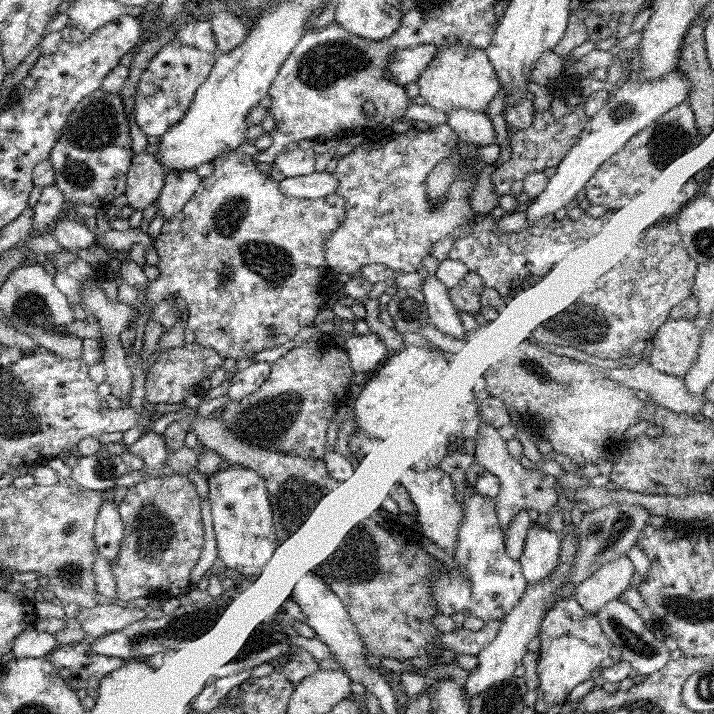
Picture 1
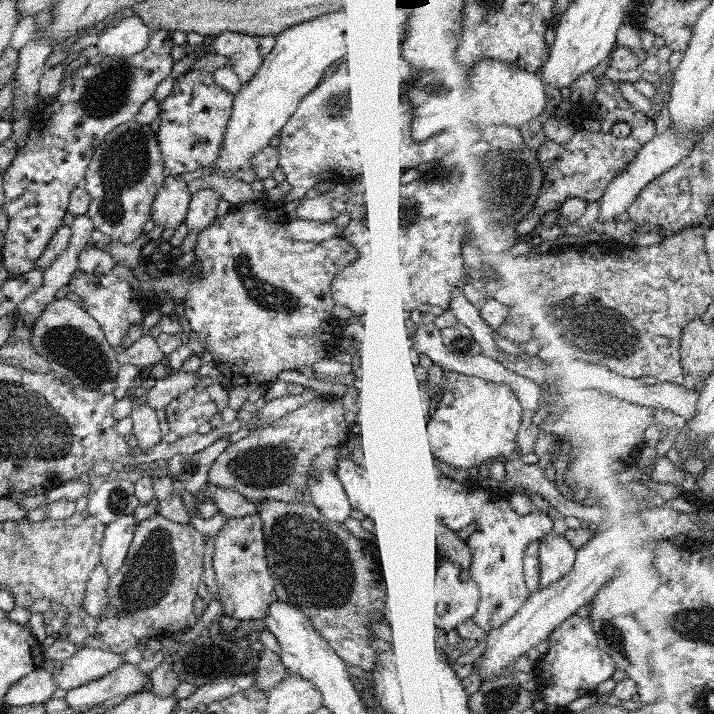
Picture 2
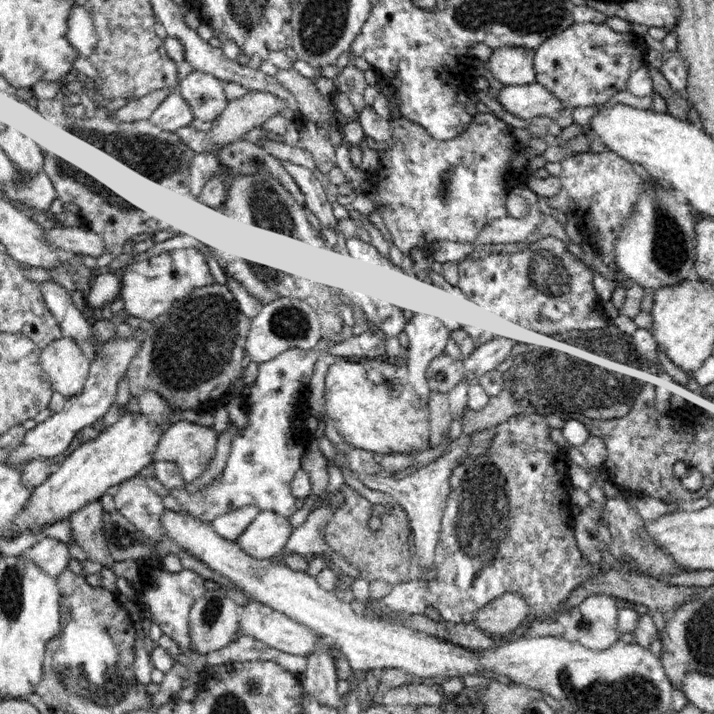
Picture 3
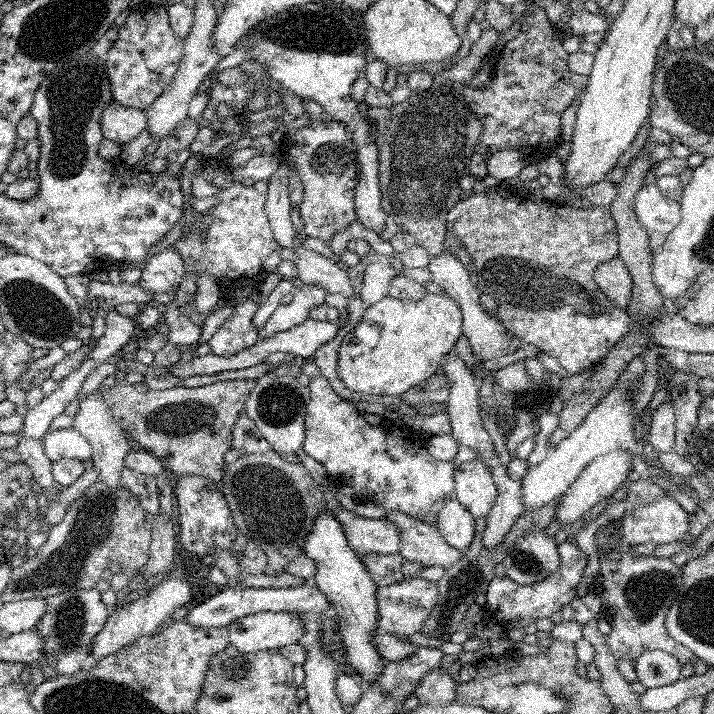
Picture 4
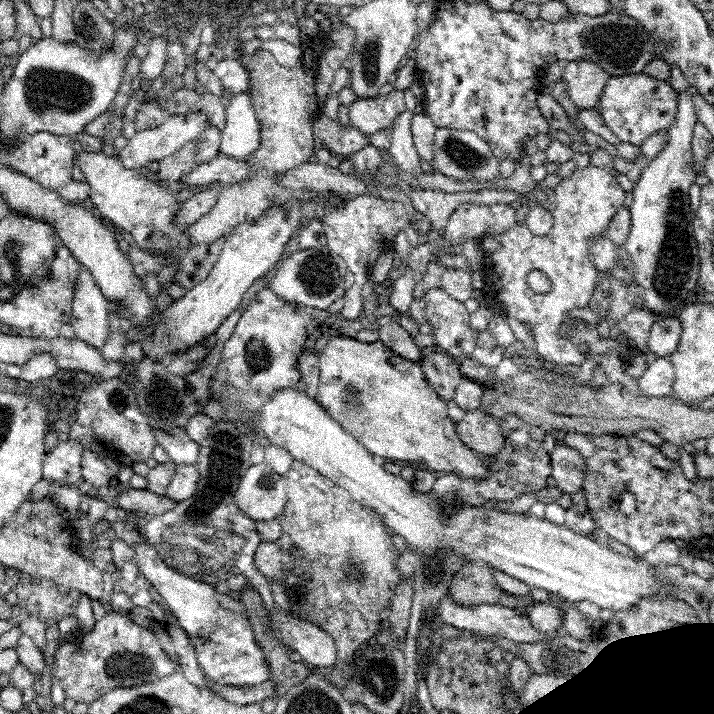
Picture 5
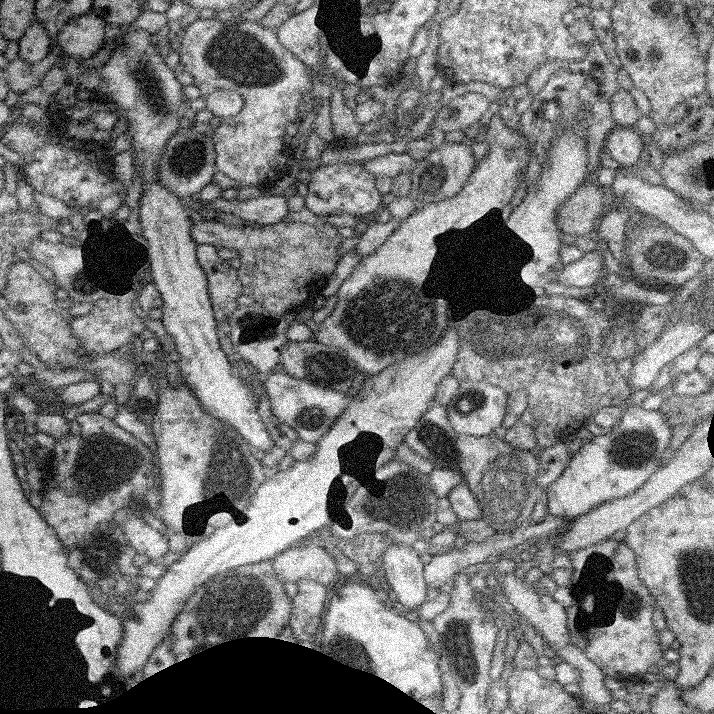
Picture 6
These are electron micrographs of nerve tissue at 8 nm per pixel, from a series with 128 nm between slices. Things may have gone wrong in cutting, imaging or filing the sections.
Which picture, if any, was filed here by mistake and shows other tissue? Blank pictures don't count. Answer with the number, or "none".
none

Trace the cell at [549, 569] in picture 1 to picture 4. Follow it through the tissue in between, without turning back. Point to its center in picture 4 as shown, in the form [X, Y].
[475, 487]

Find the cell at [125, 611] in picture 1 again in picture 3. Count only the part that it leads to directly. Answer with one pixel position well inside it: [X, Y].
[18, 144]

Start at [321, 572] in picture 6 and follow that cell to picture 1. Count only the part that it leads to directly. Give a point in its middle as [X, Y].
[314, 699]

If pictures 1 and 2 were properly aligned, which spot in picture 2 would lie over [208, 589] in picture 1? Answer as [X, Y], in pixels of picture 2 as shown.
[204, 628]

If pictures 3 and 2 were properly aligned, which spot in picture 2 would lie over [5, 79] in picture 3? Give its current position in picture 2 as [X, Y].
[14, 679]

